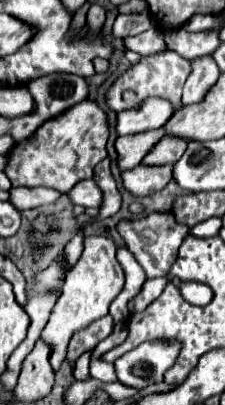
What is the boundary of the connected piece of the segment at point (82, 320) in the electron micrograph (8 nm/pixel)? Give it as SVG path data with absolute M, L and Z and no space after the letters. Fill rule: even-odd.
M100 235L84 237L84 251L78 263L66 273L62 295L50 315L48 325L42 331L42 339L48 345L52 345L50 363L54 371L66 359L68 341L74 335L74 331L84 329L88 323L104 317L108 313L110 301L114 301L114 297L122 291L122 287L124 287L124 271L116 259L116 243L110 237L100 237Z

